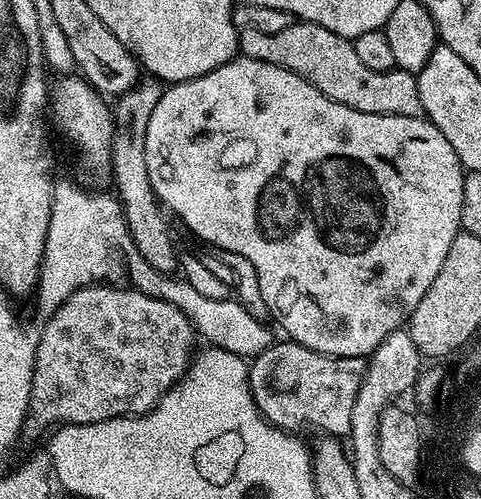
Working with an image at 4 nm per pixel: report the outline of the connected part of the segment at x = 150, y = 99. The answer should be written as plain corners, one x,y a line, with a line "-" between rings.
142,75
131,89
117,94
115,101
118,102
112,105
115,130
110,148
110,177
114,181
112,189
122,205
122,217
130,228
136,251
140,251
140,255
144,255
149,266
156,271
174,275
180,269
180,253
174,250
170,225
166,222
167,214
154,194
152,179
148,179
148,163
144,159
144,131
148,127
148,119
152,119
156,103
160,103
163,88
163,82
157,77

